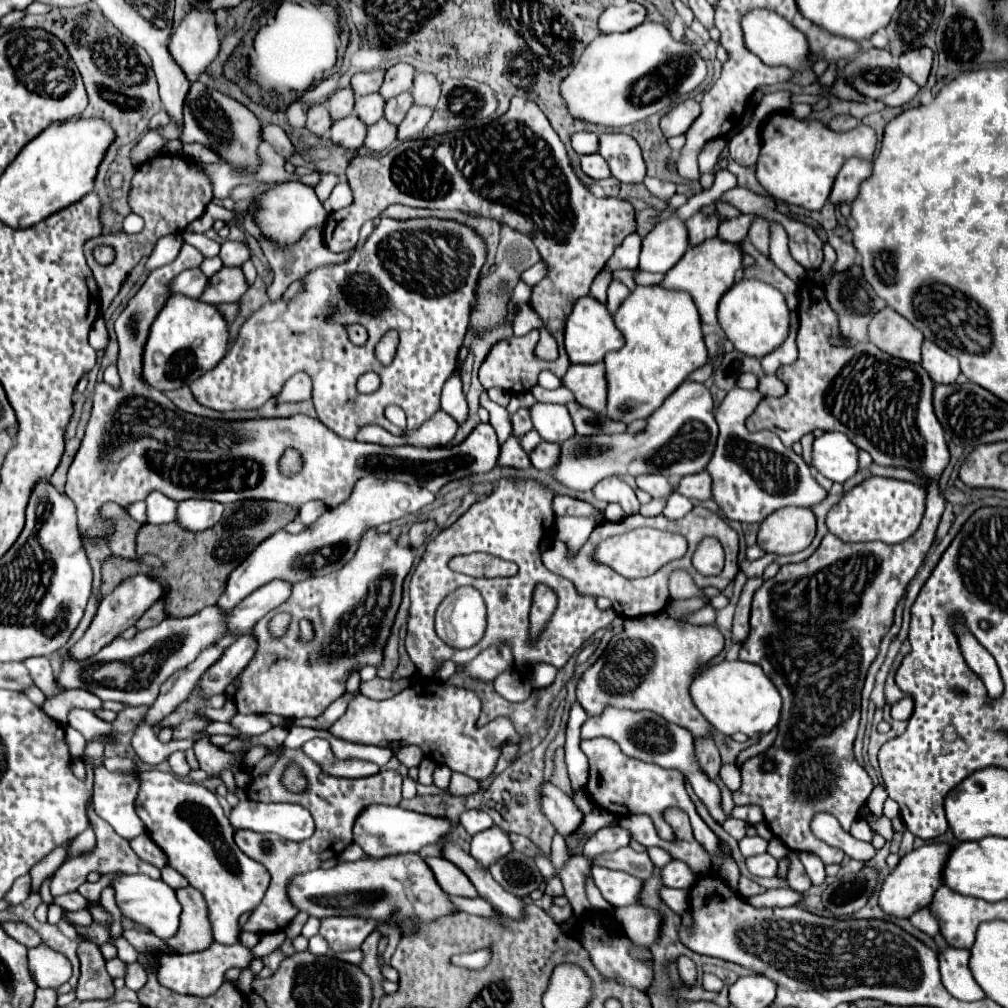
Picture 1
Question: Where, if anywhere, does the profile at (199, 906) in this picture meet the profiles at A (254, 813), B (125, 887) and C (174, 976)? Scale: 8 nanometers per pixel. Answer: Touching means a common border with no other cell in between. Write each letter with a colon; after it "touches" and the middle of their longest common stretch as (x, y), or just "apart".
A: apart
B: touches (179, 916)
C: touches (197, 950)

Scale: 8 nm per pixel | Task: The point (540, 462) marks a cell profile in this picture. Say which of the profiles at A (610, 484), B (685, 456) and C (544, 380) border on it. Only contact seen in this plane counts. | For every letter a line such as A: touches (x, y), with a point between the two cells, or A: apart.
A: apart
B: touches (557, 458)
C: apart

